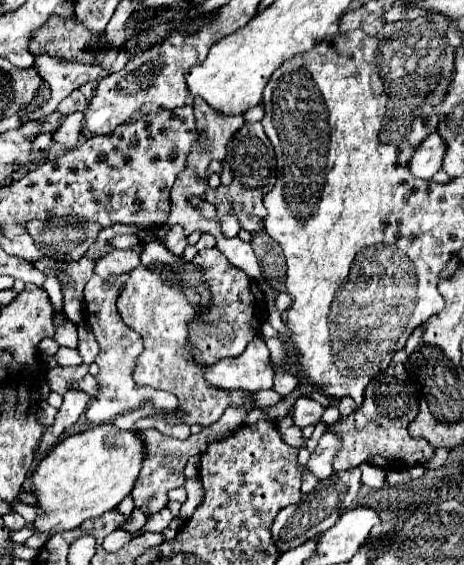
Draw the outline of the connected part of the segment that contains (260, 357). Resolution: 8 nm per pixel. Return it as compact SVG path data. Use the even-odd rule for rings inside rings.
M256 338L238 358L226 358L206 368L210 386L224 390L260 392L274 386L274 370L264 338Z

